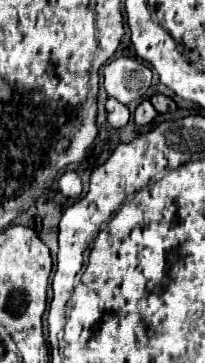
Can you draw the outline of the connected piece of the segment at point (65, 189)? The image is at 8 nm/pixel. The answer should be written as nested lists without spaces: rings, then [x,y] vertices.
[[[65,172],[61,178],[59,178],[59,192],[67,198],[79,198],[81,194],[81,180],[75,172]]]

